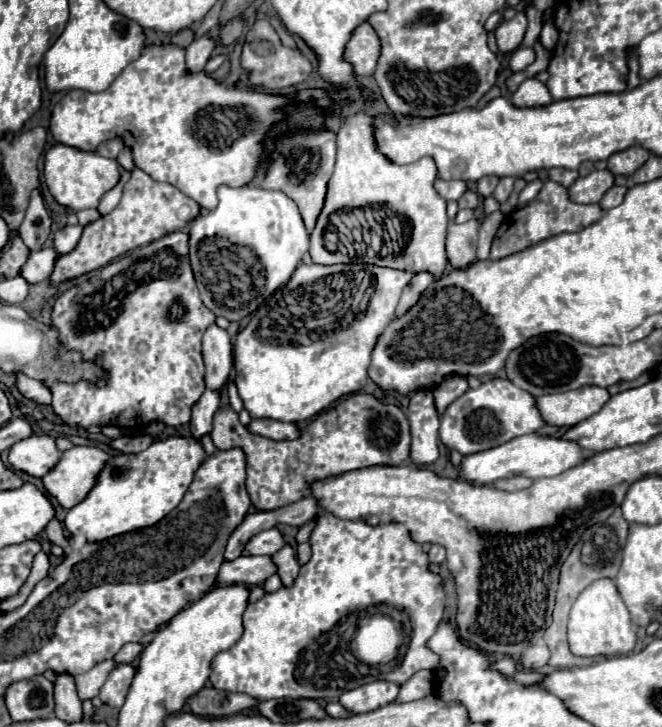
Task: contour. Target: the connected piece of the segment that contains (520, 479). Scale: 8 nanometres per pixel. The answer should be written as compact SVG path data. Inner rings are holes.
M513 476L513 478L503 478L503 480L497 480L493 486L495 486L495 488L499 488L499 490L515 492L515 490L527 488L529 484L533 484L533 480L531 480L531 478L525 478L525 476Z

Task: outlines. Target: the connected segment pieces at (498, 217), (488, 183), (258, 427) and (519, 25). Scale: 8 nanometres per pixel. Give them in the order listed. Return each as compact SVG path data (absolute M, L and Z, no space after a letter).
M497 210L493 214L489 214L479 230L479 248L477 248L477 258L479 260L487 260L489 258L489 250L491 250L491 242L493 242L493 236L499 228L499 224L503 222L503 214Z
M485 176L483 180L479 180L477 182L477 190L479 190L479 194L481 196L491 196L493 194L493 190L495 190L495 186L497 186L497 182L499 182L499 178L497 176Z
M251 420L247 430L251 434L259 434L265 438L273 440L285 440L285 438L297 438L299 436L299 426L297 424L287 424L287 422L277 422L277 420Z
M517 12L515 18L499 22L499 26L495 28L495 38L497 38L499 52L511 54L513 50L517 50L517 46L523 42L525 30L527 30L527 16L525 16L525 12Z

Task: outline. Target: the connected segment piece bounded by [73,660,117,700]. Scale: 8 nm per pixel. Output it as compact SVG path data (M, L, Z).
M105 660L105 662L99 662L91 672L85 672L85 674L79 674L73 676L75 678L75 686L77 686L77 692L79 692L79 698L85 700L85 698L95 698L103 686L103 682L107 680L107 674L115 668L117 664L113 660Z

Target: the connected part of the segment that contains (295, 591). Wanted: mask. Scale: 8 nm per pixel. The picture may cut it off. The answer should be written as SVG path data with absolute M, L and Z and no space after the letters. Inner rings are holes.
M321 514L317 518L317 526L311 534L311 548L313 556L307 564L301 566L299 576L293 580L291 586L281 586L277 592L263 594L261 600L251 602L243 614L245 634L237 644L229 650L219 652L211 660L211 676L209 682L217 690L227 692L243 692L257 700L271 700L271 698L311 698L311 700L327 700L339 698L343 692L363 686L373 680L389 680L395 684L405 684L415 672L427 668L439 668L439 656L433 654L425 644L435 634L443 610L445 610L445 594L443 594L443 580L439 574L427 570L427 554L421 550L421 544L413 542L409 530L403 524L389 524L389 526L369 526L363 520L339 520L331 514ZM387 604L393 608L403 610L411 622L411 640L407 644L407 652L399 662L399 668L389 672L379 672L379 668L363 668L363 662L353 656L349 642L355 630L351 616L367 610L369 606Z

